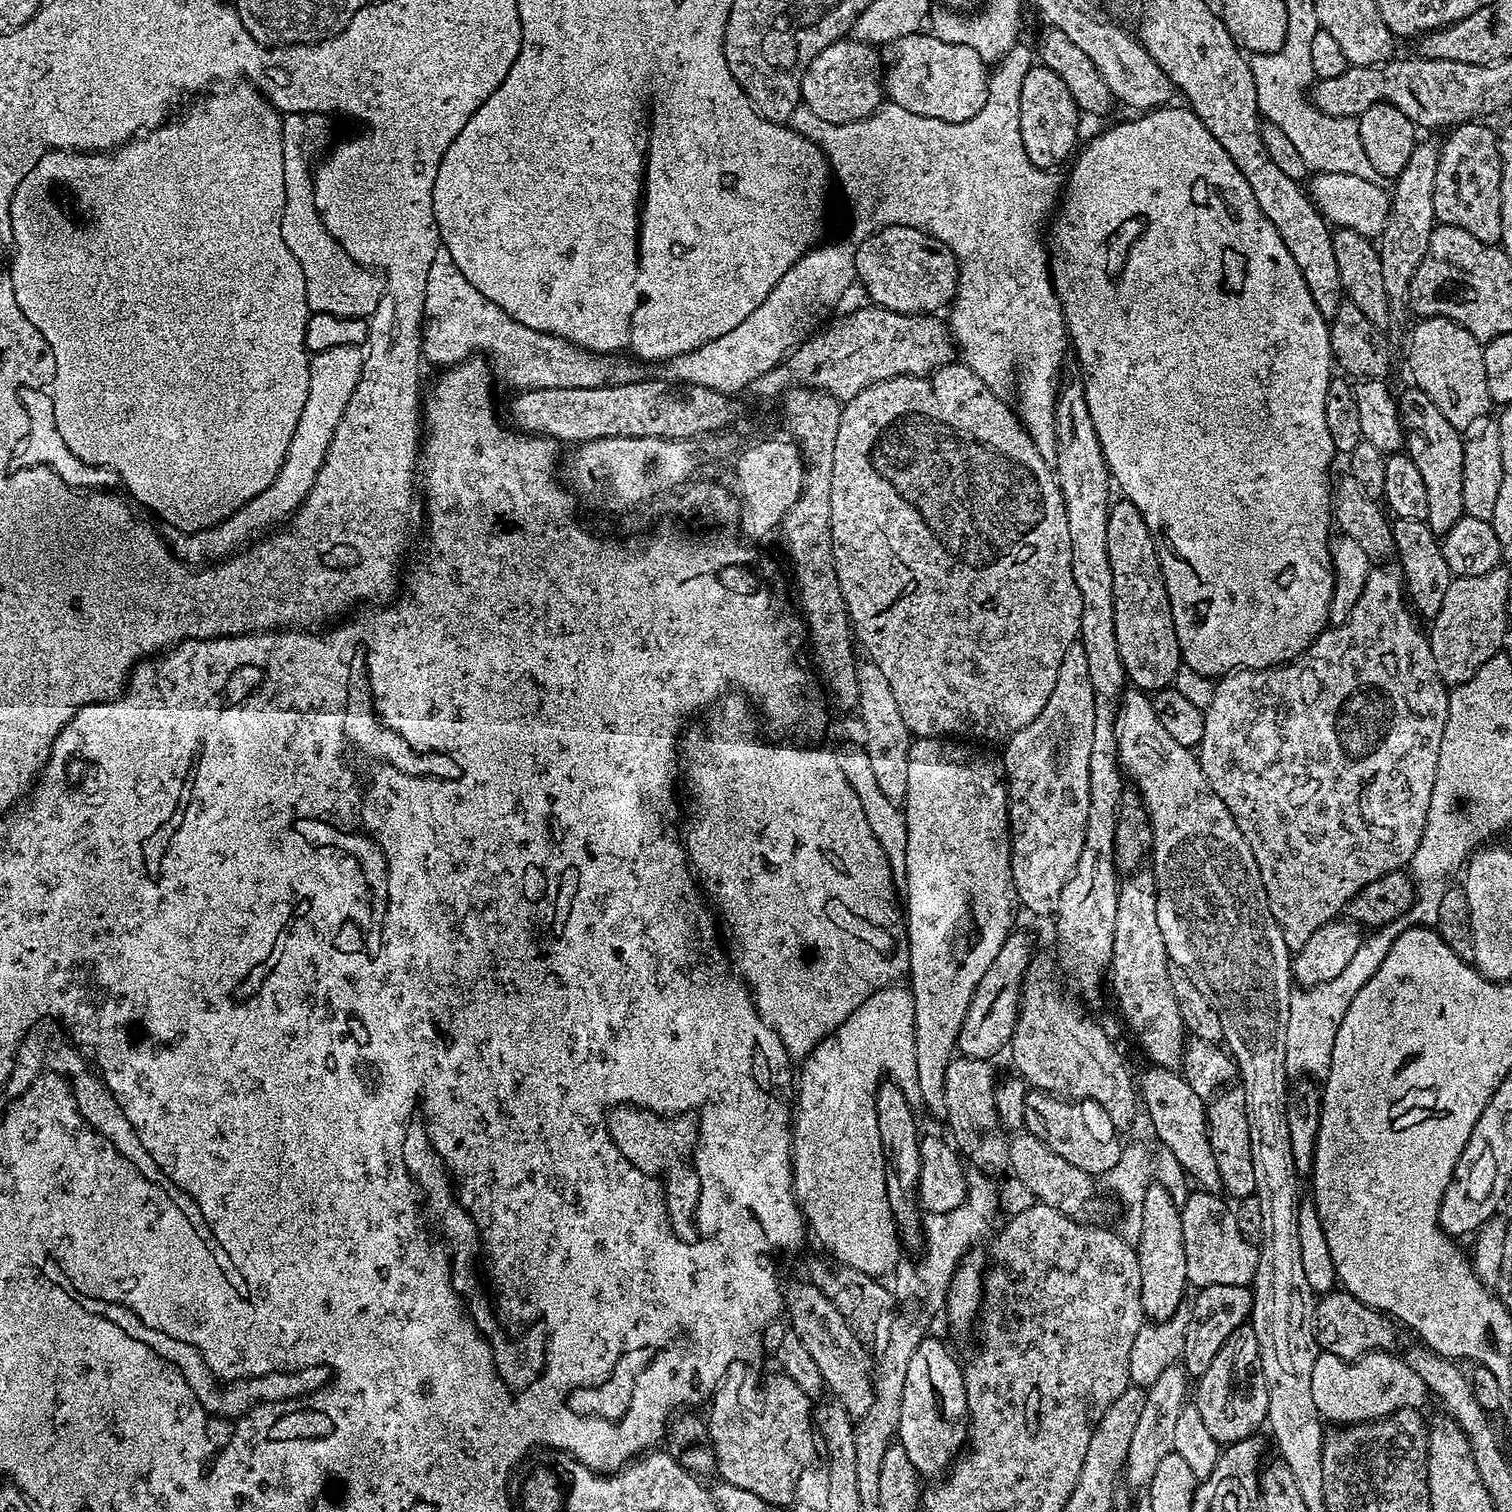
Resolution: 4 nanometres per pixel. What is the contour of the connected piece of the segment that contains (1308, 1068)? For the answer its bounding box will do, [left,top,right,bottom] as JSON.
[1286,932,1393,1080]

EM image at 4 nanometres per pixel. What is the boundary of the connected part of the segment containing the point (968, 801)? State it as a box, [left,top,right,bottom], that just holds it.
[903,736,1018,1122]

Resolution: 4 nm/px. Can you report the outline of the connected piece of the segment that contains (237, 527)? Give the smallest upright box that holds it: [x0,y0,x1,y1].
[170,348,360,562]

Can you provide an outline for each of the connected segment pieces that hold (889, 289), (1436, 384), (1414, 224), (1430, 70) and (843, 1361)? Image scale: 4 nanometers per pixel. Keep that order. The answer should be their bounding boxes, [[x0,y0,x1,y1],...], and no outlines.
[[856,224,960,314],[1408,316,1494,430],[1380,143,1439,303],[1312,56,1464,129],[784,1280,874,1420]]

